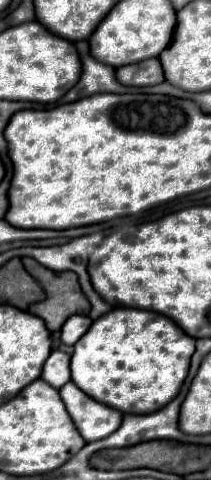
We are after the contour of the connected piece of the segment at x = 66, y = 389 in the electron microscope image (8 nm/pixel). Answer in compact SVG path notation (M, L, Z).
M67 382L59 390L69 416L73 418L79 434L85 438L85 442L95 442L101 438L107 438L113 434L123 420L123 412L109 408L85 392L81 392L73 382Z

